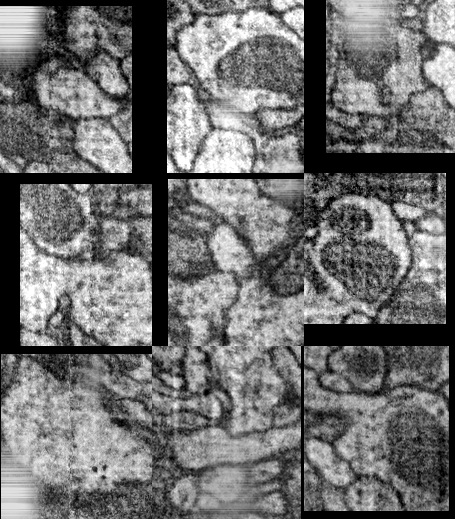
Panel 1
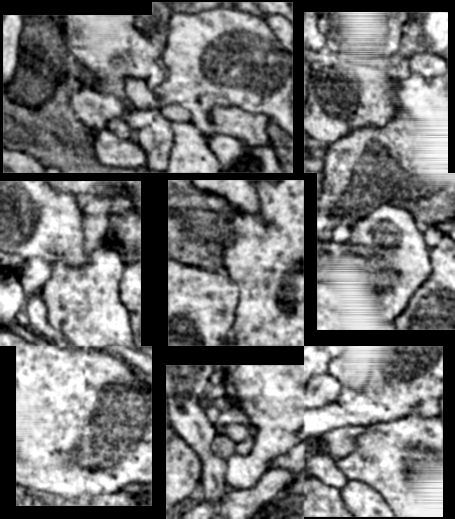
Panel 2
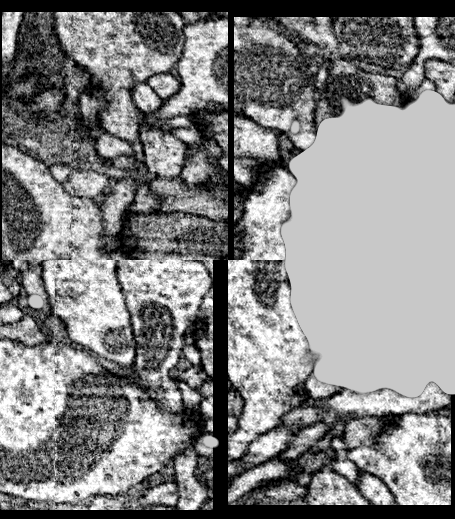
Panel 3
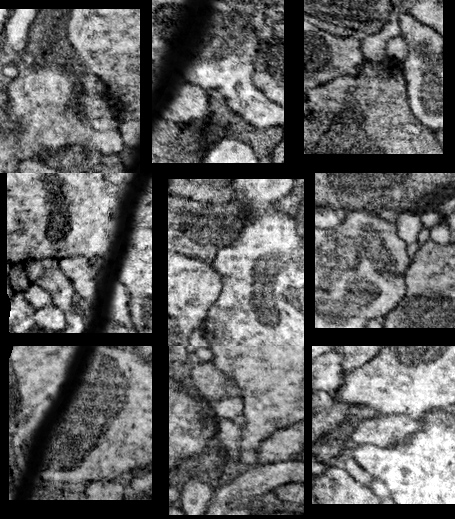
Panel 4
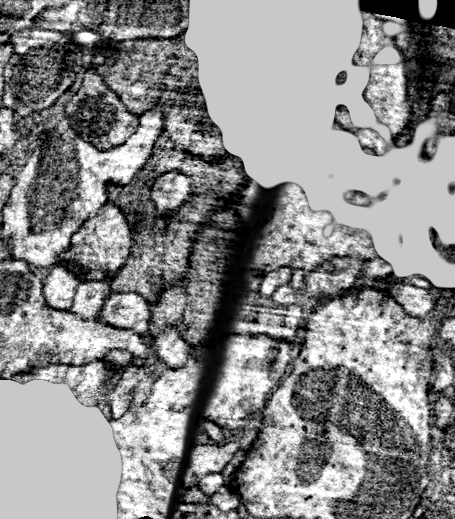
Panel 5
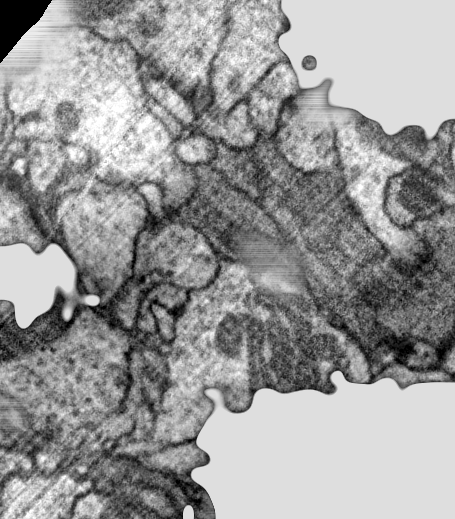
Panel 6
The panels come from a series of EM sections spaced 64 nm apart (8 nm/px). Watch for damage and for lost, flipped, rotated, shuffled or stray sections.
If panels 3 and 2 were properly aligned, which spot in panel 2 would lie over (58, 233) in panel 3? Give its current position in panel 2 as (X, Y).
(45, 229)

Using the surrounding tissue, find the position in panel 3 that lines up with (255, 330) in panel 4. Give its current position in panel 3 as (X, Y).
(258, 319)

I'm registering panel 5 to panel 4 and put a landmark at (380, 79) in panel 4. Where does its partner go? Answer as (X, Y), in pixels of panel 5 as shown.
(128, 59)

